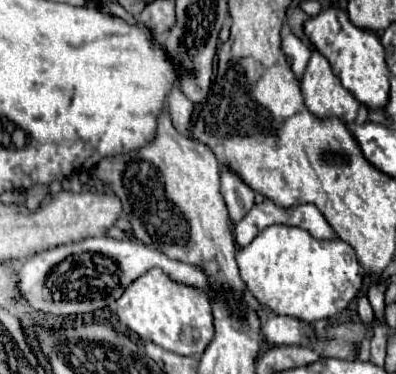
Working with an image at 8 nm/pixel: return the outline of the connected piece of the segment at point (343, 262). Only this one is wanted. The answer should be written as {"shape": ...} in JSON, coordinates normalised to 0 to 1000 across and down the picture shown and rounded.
{"shape":[[[679,604],[598,679],[609,749],[669,824],[795,866],[861,840],[912,770],[912,711],[896,668],[856,642],[801,642],[775,615]]]}

